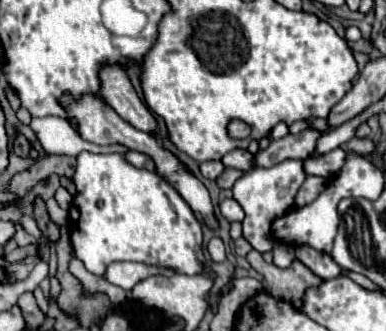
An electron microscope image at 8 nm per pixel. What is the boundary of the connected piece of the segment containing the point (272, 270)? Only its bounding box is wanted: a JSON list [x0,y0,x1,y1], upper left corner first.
[247,250,321,302]

